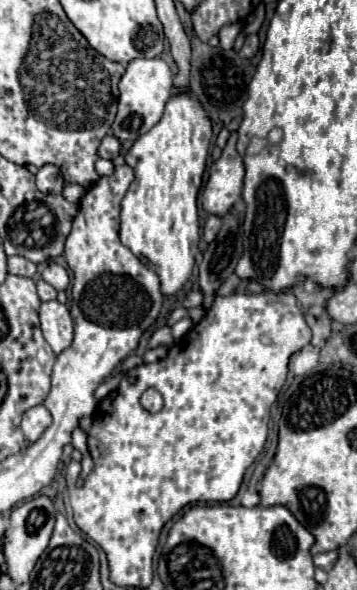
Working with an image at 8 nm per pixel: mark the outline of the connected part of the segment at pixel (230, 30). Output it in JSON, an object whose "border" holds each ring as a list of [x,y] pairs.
{"border":[[[237,22],[237,24],[223,26],[223,28],[219,30],[219,44],[221,44],[223,50],[231,50],[231,48],[233,48],[235,38],[237,38],[237,34],[241,32],[241,28],[243,28],[243,26]]]}

